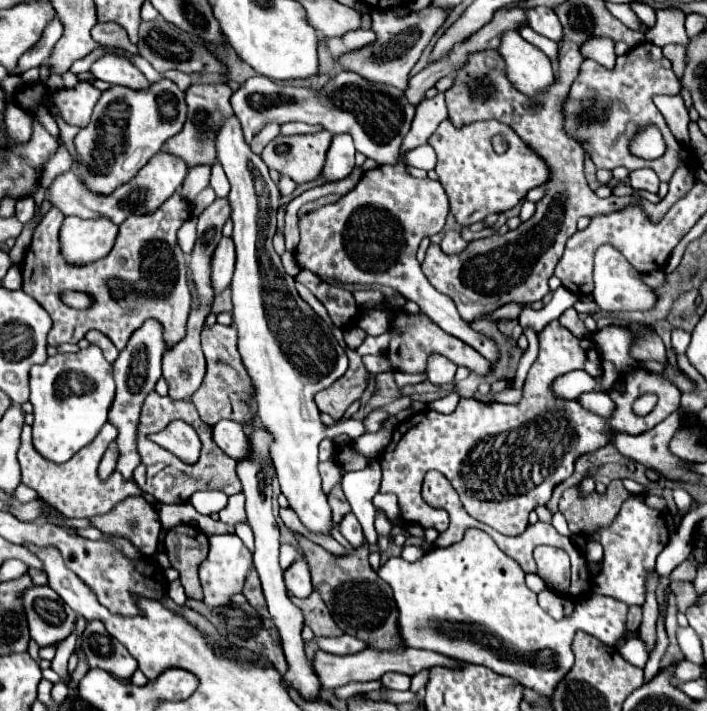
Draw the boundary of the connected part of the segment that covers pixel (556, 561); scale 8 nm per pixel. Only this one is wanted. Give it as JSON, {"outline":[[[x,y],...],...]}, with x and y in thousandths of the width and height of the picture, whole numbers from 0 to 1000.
{"outline":[[[760,768],[757,790],[760,790],[760,807],[768,813],[771,827],[785,833],[793,841],[796,852],[799,852],[799,844],[813,852],[805,835],[805,810],[808,810],[805,782],[796,774],[782,768]]]}

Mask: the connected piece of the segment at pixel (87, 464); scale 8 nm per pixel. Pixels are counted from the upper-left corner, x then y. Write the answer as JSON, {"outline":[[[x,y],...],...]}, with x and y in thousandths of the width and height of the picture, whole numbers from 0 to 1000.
{"outline":[[[151,594],[143,602],[143,610],[137,610],[137,616],[126,627],[115,630],[98,650],[78,653],[78,650],[58,644],[58,639],[52,639],[52,633],[47,630],[47,622],[44,622],[44,599],[35,596],[30,602],[30,630],[24,637],[30,660],[30,678],[35,684],[47,686],[55,695],[55,700],[75,709],[95,729],[129,729],[129,726],[151,723],[165,709],[171,709],[177,700],[202,695],[202,689],[194,684],[191,675],[177,675],[168,664],[160,664],[154,669],[154,675],[149,675],[149,678],[143,678],[137,669],[140,647],[149,639],[151,627],[163,619],[163,613],[165,613],[165,602],[160,602],[160,596]]]}

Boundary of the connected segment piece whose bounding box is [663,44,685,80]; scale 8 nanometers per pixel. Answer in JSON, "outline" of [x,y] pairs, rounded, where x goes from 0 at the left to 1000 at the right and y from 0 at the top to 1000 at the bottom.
{"outline":[[[938,65],[938,76],[949,84],[952,90],[952,101],[958,104],[958,110],[963,113],[963,101],[969,101],[969,68],[966,65]]]}

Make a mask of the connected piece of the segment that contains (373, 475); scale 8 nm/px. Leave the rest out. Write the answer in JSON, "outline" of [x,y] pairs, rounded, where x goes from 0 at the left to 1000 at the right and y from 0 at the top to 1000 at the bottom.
{"outline":[[[533,647],[513,661],[488,664],[482,675],[488,700],[496,709],[499,723],[511,734],[513,751],[522,759],[522,765],[533,765],[533,748],[528,743],[533,714],[525,709],[525,700],[536,692],[536,678],[539,678],[539,658]]]}

